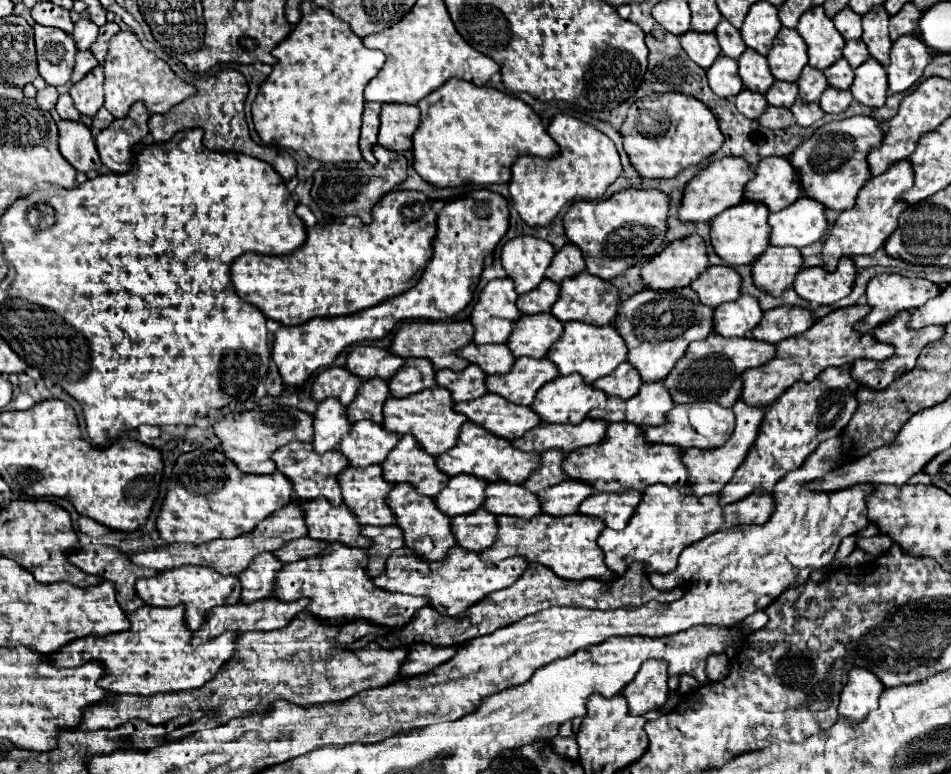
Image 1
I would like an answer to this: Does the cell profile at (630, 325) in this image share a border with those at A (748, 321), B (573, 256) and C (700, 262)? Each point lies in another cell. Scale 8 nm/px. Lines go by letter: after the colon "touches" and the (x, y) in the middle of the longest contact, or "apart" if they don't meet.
A: touches (712, 320)
B: apart
C: touches (666, 289)

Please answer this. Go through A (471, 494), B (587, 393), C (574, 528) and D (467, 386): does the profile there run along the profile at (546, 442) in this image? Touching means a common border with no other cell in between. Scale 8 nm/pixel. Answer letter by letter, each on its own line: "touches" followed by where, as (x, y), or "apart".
A: apart
B: touches (564, 423)
C: apart
D: apart

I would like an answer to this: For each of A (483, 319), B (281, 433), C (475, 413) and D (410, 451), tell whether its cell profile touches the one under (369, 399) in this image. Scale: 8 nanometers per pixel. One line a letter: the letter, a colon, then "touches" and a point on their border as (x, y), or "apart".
A: apart
B: apart
C: apart
D: apart

